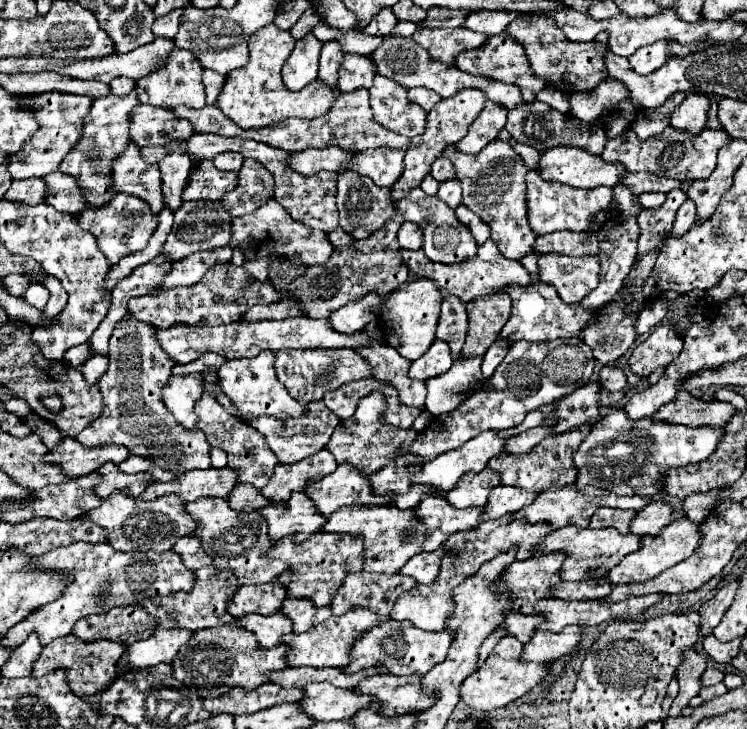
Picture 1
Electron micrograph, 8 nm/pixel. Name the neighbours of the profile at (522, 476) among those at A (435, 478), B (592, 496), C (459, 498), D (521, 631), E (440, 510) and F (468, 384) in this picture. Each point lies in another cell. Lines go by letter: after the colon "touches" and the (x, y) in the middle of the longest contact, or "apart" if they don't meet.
A: touches (493, 456)
B: touches (555, 486)
C: touches (496, 472)
D: apart
E: apart
F: apart

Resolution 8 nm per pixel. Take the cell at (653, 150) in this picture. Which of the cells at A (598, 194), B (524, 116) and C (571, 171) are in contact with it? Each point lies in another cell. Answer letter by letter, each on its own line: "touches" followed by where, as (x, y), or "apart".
A: apart
B: touches (603, 147)
C: touches (613, 162)

